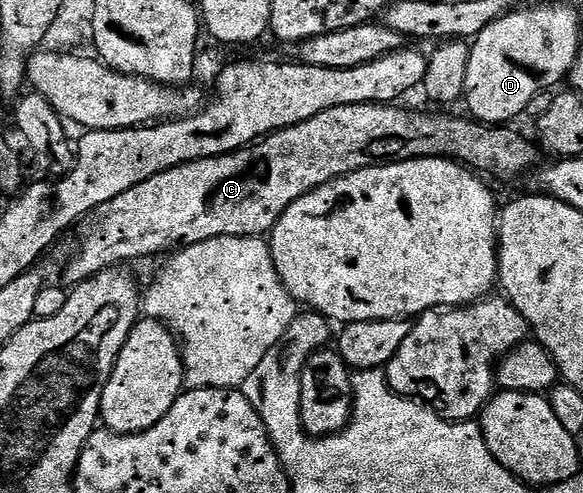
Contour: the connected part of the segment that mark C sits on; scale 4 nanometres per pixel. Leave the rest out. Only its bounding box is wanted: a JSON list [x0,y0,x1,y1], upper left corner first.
[60,104,538,288]

